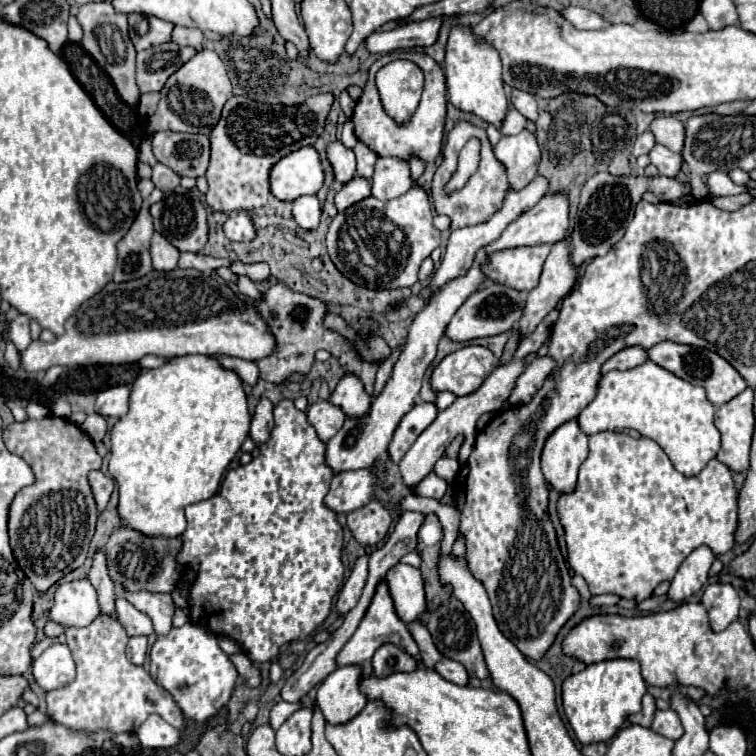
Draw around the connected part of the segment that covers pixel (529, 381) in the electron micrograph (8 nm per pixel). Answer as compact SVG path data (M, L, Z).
M544 356L544 358L536 358L532 360L530 364L526 364L524 372L518 376L514 388L512 388L512 394L508 398L508 402L512 406L516 404L526 404L530 402L530 398L536 394L536 390L542 386L544 378L554 370L554 362L552 358Z

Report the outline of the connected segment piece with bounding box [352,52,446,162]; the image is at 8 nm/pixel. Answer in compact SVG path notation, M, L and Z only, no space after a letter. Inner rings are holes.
M392 52L376 60L368 72L368 82L364 86L364 94L356 102L352 120L354 120L354 134L360 142L364 142L372 152L378 156L394 156L400 160L410 160L412 154L418 156L422 162L434 162L440 156L442 150L442 140L444 140L444 118L446 118L446 84L444 84L444 70L438 66L430 56L420 54L420 52ZM394 60L412 60L416 66L422 68L424 72L424 90L422 90L422 100L410 120L406 124L394 122L382 106L380 92L376 88L376 72L394 62Z

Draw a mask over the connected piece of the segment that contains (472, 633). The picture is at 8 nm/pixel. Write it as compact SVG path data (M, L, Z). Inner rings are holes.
M450 598L444 606L440 606L440 610L434 610L430 614L430 620L428 620L428 630L432 634L432 640L438 648L438 652L444 658L460 662L470 676L476 676L480 680L488 678L488 668L486 668L484 656L482 656L482 650L480 650L480 642L478 642L478 636L476 636L476 626L474 626L470 614L464 610L464 606L460 606L460 602Z

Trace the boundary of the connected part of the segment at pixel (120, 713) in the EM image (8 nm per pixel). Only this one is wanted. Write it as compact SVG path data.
M100 614L90 626L66 628L66 638L78 672L74 682L46 694L48 716L52 720L74 730L106 730L114 734L134 732L150 714L160 714L178 730L188 724L170 692L158 686L142 666L128 662L124 654L128 634L118 620Z

